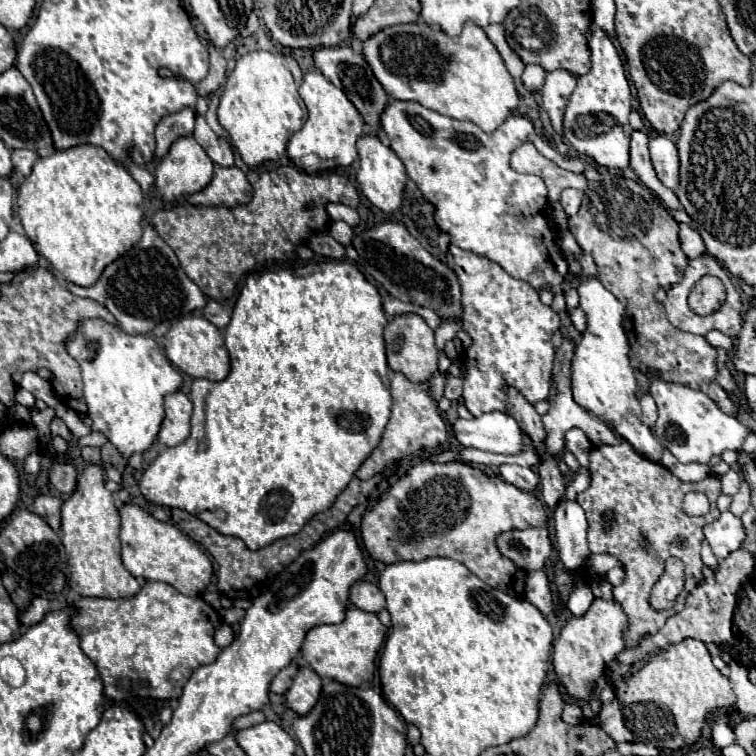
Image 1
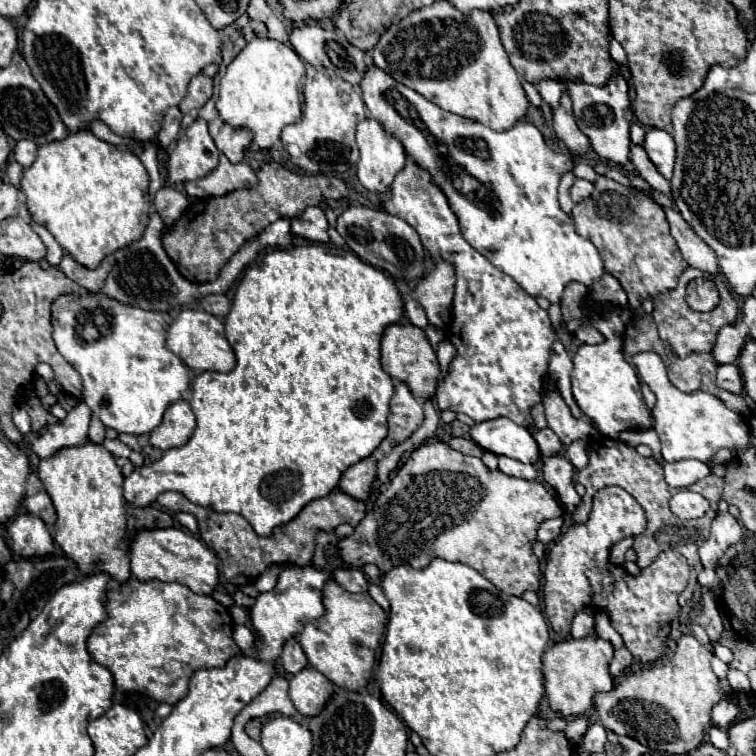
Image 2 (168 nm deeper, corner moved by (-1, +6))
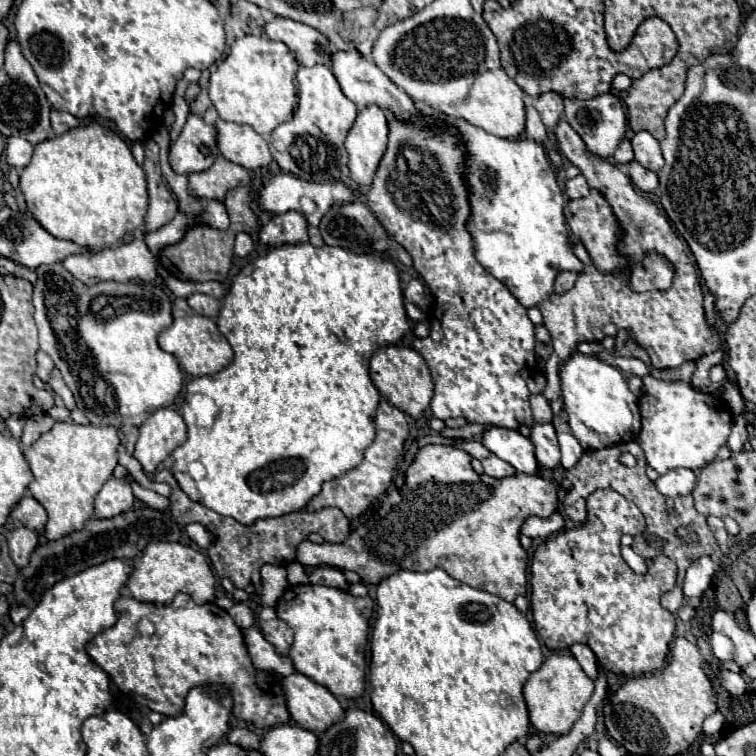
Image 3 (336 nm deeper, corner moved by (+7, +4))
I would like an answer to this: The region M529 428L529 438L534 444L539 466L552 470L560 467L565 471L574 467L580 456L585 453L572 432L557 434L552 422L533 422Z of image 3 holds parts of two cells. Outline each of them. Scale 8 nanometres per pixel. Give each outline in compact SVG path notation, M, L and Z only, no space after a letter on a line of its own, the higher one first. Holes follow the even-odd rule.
M533 422L529 425L530 441L534 444L536 460L539 466L552 470L560 467L561 453L552 422L538 423Z
M560 432L557 434L557 439L561 453L560 469L562 471L571 469L571 467L578 463L580 456L585 453L585 450L582 449L576 437L572 435L572 432Z

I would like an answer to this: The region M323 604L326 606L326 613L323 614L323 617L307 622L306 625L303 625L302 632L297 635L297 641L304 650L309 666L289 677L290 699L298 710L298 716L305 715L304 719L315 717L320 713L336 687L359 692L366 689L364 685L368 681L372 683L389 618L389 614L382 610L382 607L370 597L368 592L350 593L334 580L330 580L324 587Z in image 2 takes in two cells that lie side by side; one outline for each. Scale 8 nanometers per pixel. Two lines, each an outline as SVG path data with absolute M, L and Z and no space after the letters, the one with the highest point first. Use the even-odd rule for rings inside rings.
M330 580L323 590L323 604L326 606L326 613L315 621L309 621L303 625L302 632L297 635L297 641L304 650L309 666L325 675L337 688L344 688L350 691L364 691L366 683L373 681L374 670L378 661L380 646L385 638L385 631L389 614L382 610L382 607L367 593L350 593L336 581Z
M306 666L299 673L289 677L289 696L304 719L315 717L332 696L335 686L325 675L312 666Z

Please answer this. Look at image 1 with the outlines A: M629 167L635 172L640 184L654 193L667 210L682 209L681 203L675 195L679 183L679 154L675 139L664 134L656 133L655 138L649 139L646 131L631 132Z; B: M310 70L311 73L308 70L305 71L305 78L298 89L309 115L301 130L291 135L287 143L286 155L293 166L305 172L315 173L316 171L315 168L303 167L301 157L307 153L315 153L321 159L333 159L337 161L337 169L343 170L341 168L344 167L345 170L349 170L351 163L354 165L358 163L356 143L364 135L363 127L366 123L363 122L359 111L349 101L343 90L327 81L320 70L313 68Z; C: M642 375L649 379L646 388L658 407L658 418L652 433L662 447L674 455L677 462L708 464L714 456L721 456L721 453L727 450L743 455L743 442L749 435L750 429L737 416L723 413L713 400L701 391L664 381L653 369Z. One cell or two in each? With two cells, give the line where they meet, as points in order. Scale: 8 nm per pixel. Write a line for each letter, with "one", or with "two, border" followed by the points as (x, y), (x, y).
A: two, border (650, 139), (648, 141), (648, 152), (653, 170), (656, 176), (673, 192)
B: one
C: one

